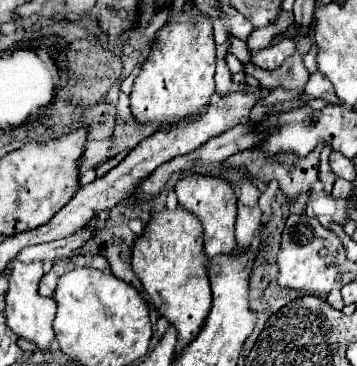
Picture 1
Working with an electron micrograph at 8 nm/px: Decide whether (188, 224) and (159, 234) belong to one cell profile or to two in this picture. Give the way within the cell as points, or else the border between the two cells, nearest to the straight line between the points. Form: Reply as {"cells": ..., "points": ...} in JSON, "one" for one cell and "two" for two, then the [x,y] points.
{"cells":"one","points":[[187,222],[176,222]]}

